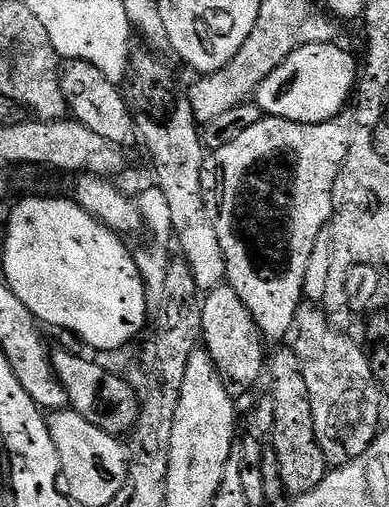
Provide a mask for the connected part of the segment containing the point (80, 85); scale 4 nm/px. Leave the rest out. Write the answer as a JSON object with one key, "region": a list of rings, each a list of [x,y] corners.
{"region":[[[66,60],[61,70],[61,86],[68,105],[68,112],[97,135],[103,135],[111,144],[126,147],[138,140],[137,123],[134,114],[125,105],[124,92],[119,85],[107,79],[99,68],[83,61]]]}

